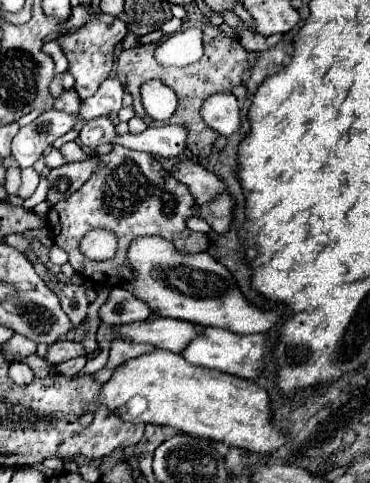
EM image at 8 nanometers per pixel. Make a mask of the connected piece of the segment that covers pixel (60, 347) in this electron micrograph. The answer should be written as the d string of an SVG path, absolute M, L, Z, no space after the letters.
M57 341L53 345L47 347L47 355L45 355L45 361L49 365L59 365L67 359L73 359L77 355L85 355L85 349L81 343L75 343L75 341Z

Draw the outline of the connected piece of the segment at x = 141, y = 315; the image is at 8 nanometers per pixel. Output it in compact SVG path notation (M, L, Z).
M113 287L111 293L109 293L109 299L99 309L99 319L107 325L143 321L149 315L151 315L149 307L143 301L135 299L123 287Z

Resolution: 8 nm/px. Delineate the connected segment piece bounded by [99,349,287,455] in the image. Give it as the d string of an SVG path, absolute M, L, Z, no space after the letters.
M153 349L115 367L113 377L99 391L99 403L129 423L169 425L177 431L237 445L251 453L269 455L287 441L269 421L271 409L263 387L229 373L195 367L183 361L181 355L165 349Z

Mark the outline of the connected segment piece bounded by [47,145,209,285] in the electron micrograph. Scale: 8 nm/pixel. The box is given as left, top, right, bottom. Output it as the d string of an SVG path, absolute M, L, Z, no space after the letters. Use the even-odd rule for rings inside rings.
M115 145L111 153L99 157L99 169L85 181L85 185L73 193L67 201L57 203L47 213L47 223L53 235L53 241L69 255L69 263L73 269L89 281L115 285L117 275L115 267L127 263L125 249L127 243L135 237L145 235L159 235L175 243L175 247L183 253L199 253L209 247L209 237L205 233L195 233L187 229L187 217L195 215L195 197L169 175L161 167L161 163L141 151L131 151L125 147ZM105 227L107 231L117 235L117 253L113 259L107 261L93 261L79 251L79 241L93 229Z

